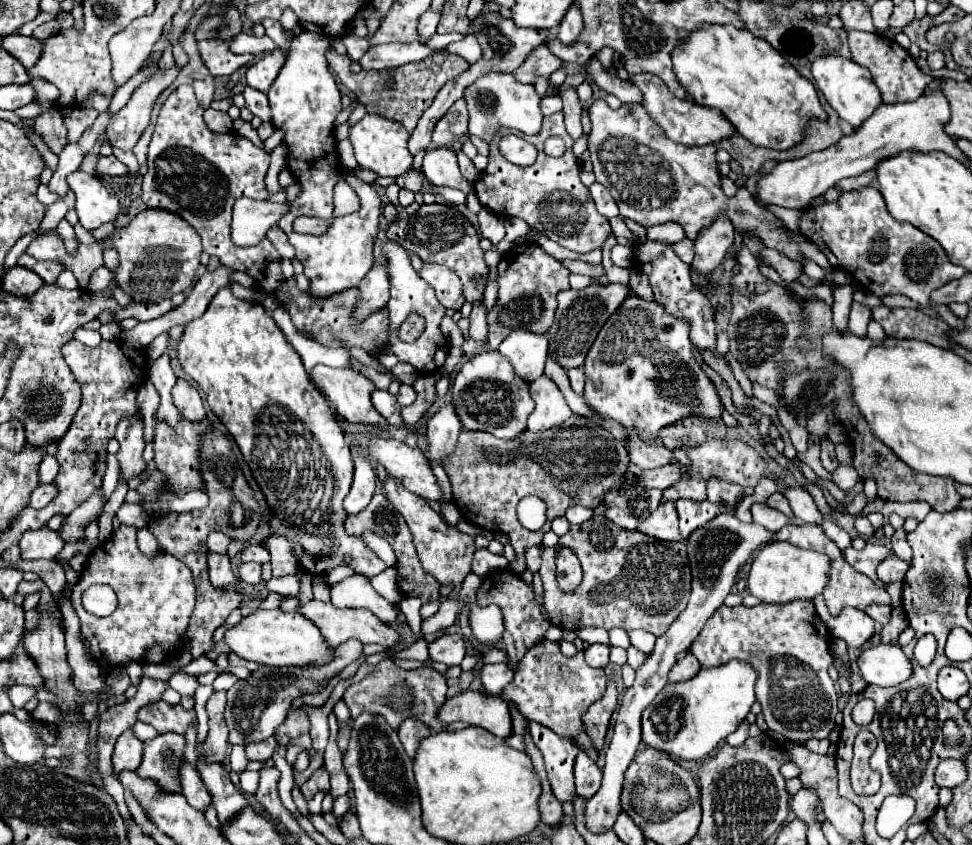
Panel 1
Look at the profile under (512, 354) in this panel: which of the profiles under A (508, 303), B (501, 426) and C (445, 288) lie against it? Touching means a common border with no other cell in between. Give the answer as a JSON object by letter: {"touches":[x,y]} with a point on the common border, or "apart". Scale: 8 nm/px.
{"A":{"touches":[522,328]},"B":{"touches":[513,367]},"C":"apart"}

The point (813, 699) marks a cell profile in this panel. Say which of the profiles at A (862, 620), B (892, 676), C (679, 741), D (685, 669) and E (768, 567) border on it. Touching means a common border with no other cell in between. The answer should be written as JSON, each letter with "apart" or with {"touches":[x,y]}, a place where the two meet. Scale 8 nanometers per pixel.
{"A":{"touches":[822,620]},"B":"apart","C":{"touches":[746,662]},"D":{"touches":[696,658]},"E":{"touches":[787,603]}}

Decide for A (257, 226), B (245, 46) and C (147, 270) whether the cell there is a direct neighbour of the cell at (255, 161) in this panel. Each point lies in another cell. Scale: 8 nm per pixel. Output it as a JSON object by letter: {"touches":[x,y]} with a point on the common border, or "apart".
{"A":{"touches":[231,221]},"B":"apart","C":{"touches":[183,219]}}

